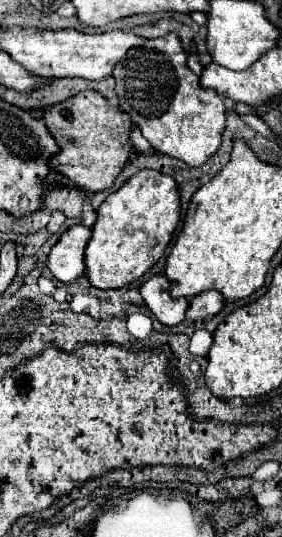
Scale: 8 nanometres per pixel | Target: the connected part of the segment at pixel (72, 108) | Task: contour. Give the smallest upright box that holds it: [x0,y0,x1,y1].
[43,91,133,193]

